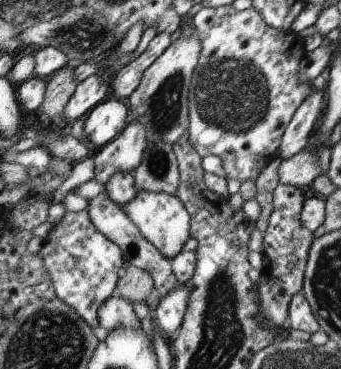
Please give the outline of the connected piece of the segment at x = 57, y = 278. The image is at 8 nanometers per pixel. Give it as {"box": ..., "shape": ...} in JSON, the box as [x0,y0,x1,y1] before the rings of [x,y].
{"box":[36,209,124,329],"shape":[[[86,209],[65,211],[42,239],[36,255],[51,279],[55,296],[70,306],[91,329],[98,326],[97,309],[111,297],[124,268],[124,260],[120,248],[93,226]]]}

